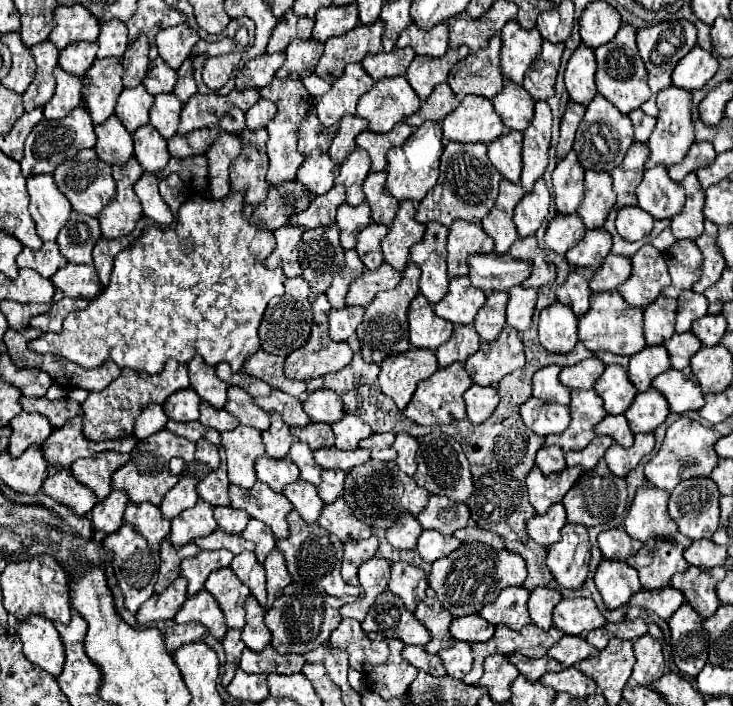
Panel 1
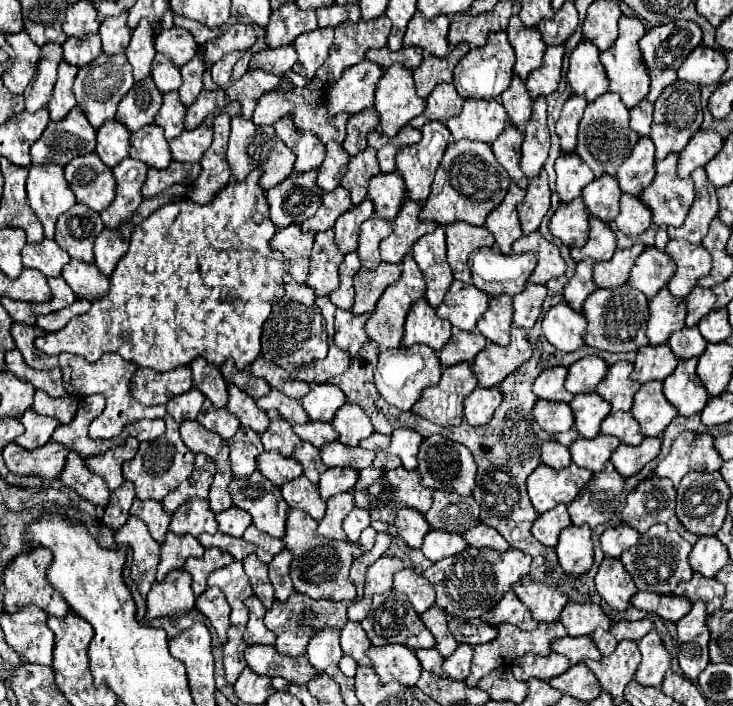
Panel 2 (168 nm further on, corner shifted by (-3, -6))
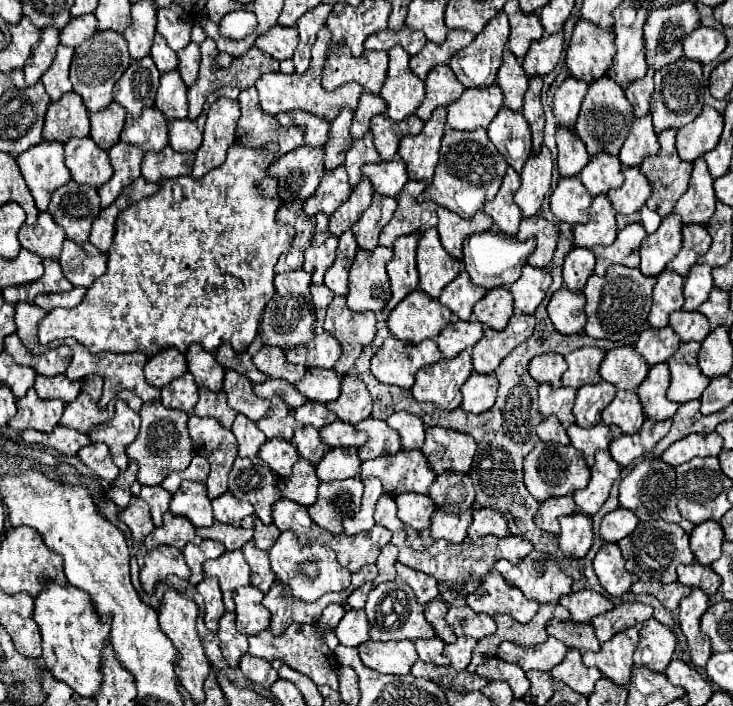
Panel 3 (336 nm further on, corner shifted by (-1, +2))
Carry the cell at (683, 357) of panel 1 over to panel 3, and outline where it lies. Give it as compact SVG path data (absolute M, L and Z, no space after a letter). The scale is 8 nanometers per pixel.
M677 310L677 312L673 312L669 324L679 334L681 342L689 342L689 340L703 342L705 336L707 336L707 332L711 330L709 322L705 320L705 316L701 316L697 310L695 312Z

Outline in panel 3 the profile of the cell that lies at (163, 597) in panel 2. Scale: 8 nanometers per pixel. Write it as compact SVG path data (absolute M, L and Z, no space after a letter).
M167 544L149 550L147 556L145 556L145 566L141 568L143 590L147 594L153 594L155 582L169 576L169 574L175 574L175 576L181 576L181 578L191 576L191 570L183 560L181 550L173 548L173 546L167 546Z

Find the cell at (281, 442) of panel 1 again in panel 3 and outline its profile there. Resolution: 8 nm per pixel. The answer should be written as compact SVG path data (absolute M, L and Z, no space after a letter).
M271 398L271 408L265 418L257 422L257 428L267 436L267 438L283 438L283 440L293 440L293 432L299 428L293 410L279 398Z

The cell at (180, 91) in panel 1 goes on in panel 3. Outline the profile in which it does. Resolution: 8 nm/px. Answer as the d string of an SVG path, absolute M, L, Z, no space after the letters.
M189 42L181 52L177 52L179 56L179 74L185 82L185 86L193 84L195 78L197 78L197 72L199 72L199 62L201 62L201 52L199 52L199 44L195 42Z

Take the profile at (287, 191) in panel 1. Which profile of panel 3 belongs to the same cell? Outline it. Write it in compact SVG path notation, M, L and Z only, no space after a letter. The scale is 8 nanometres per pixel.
M299 146L281 156L269 168L269 174L279 180L279 196L283 202L291 202L295 198L307 200L315 192L323 176L323 154L323 146Z

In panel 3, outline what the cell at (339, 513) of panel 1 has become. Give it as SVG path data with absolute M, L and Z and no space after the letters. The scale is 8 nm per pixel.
M359 478L321 482L317 502L307 510L313 522L321 528L329 530L331 534L345 534L343 520L359 512L361 496L363 482Z

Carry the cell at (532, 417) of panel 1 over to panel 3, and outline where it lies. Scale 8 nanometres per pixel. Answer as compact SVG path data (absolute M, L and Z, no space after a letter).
M541 384L539 386L539 412L547 416L557 416L561 424L567 428L575 422L573 416L573 402L575 402L575 392L573 388L553 388L551 384Z

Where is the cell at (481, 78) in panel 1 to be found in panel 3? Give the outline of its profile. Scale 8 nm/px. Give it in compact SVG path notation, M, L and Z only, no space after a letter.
M499 12L489 24L475 36L473 44L461 48L449 60L451 70L465 88L487 88L495 82L501 66L501 54L509 38L509 20L505 12Z

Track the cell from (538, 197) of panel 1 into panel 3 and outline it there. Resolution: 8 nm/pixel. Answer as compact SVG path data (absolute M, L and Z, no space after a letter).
M543 144L537 154L531 154L521 172L521 188L515 192L515 204L521 208L523 216L533 216L539 212L541 202L551 188L551 152Z

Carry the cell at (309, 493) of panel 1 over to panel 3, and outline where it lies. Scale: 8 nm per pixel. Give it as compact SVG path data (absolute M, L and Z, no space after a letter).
M299 458L299 462L293 466L293 474L287 478L279 478L277 482L281 494L301 506L311 506L317 500L317 474L315 474L315 464L309 460Z

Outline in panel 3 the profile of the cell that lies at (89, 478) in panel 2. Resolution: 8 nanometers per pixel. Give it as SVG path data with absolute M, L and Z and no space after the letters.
M99 442L89 444L87 448L81 448L81 450L77 452L77 456L79 456L101 480L105 480L105 482L109 482L109 484L111 484L111 482L117 478L117 474L119 474L119 468L113 464L107 444L99 444Z

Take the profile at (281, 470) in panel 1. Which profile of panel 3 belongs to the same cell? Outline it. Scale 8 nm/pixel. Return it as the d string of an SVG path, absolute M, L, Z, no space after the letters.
M267 440L261 450L259 456L263 458L263 462L269 464L269 468L277 474L277 476L289 476L293 464L299 460L299 452L295 448L293 442L287 440Z

